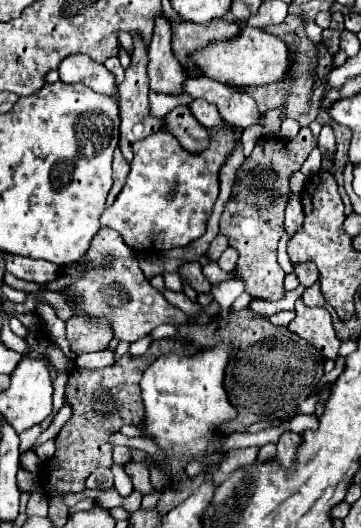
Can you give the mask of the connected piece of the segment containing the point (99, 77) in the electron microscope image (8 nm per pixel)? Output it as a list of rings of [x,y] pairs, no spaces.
[[[84,54],[66,56],[58,66],[58,74],[60,74],[60,80],[66,84],[80,82],[96,92],[114,96],[116,84],[112,80],[112,74],[104,68],[104,64],[94,62],[90,56],[84,56]]]

